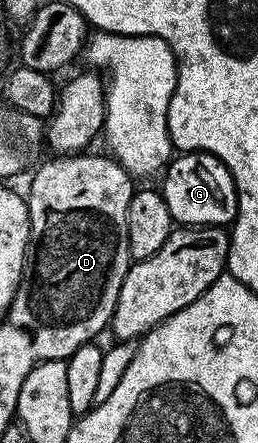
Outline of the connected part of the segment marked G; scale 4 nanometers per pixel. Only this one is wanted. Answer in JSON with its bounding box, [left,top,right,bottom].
[160,152,238,226]

